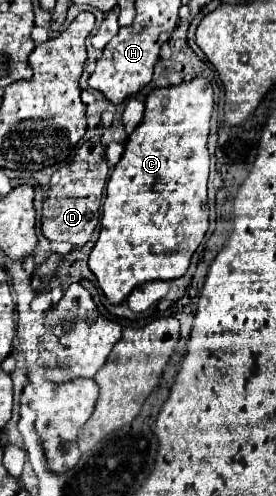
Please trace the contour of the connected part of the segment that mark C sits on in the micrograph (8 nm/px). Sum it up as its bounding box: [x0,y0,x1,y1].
[89,77,213,305]

